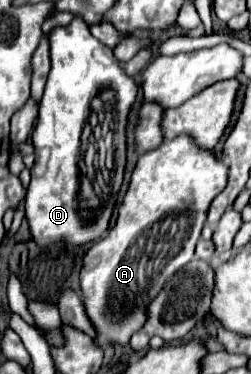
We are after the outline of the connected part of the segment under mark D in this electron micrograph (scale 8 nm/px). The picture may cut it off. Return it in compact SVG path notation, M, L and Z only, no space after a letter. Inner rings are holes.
M74 18L68 26L56 26L50 34L50 60L52 68L48 74L44 98L40 102L38 122L32 132L32 142L36 146L36 162L30 170L32 180L26 194L26 220L30 224L30 234L38 244L50 244L62 236L70 236L70 244L86 244L96 238L102 238L108 230L112 208L117 202L118 188L123 182L126 165L126 126L130 106L136 100L138 86L124 74L116 62L110 48L98 42L84 20ZM104 90L112 90L114 102L112 110L116 113L116 146L114 146L114 164L118 168L111 170L112 192L102 200L102 206L96 212L84 210L82 198L78 198L78 152L80 136L84 124L90 120L90 102L98 98Z

